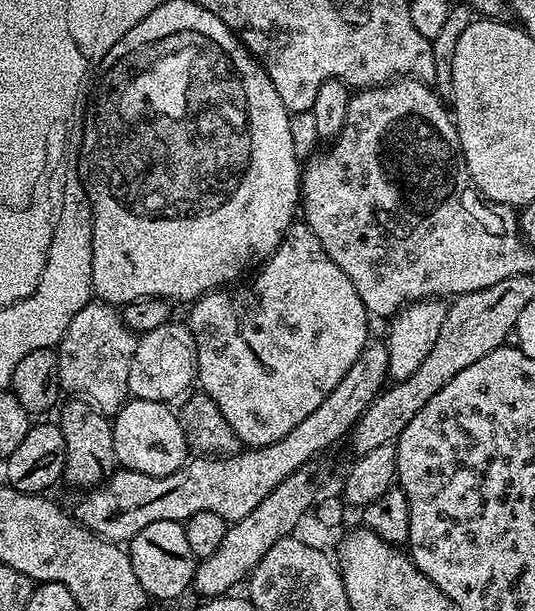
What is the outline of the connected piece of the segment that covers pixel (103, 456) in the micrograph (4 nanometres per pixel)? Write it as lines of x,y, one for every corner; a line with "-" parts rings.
68,399
59,406
58,424
66,439
66,463
63,480
69,481
79,491
91,491
104,484
118,468
114,455
114,435
111,420
89,401

